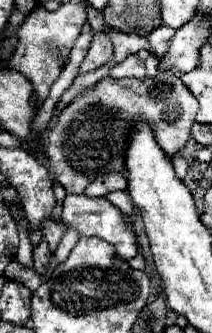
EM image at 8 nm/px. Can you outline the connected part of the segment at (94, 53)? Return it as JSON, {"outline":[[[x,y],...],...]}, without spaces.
{"outline":[[[99,32],[99,34],[93,36],[91,48],[89,48],[89,52],[87,52],[87,56],[85,56],[79,72],[83,74],[83,72],[97,70],[99,66],[107,64],[111,58],[113,58],[113,44],[111,44],[111,40],[109,40],[107,34]]]}

